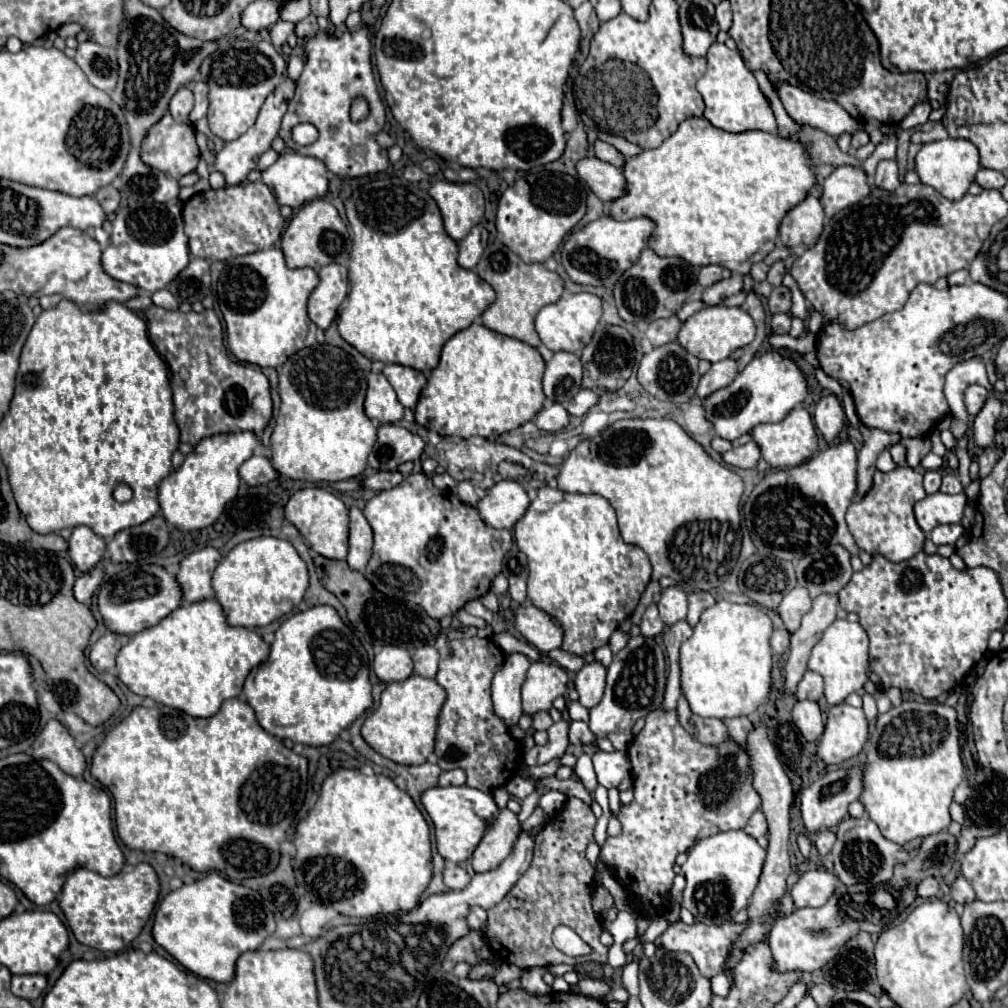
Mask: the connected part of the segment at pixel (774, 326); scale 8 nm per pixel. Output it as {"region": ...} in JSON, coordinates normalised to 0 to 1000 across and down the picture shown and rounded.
{"region":[[[768,312],[764,317],[766,331],[782,331],[784,327],[784,313],[782,312]]]}

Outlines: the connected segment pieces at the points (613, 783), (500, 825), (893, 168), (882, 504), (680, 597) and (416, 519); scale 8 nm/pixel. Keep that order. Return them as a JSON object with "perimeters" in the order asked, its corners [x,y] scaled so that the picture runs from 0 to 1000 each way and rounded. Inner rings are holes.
{"perimeters":[[[[593,744],[587,750],[587,756],[589,756],[593,776],[599,782],[611,782],[619,772],[625,770],[625,756],[623,756],[621,746],[615,746],[615,744],[597,746],[597,744]]],[[[496,804],[494,810],[482,819],[482,825],[468,847],[470,865],[490,863],[508,843],[510,833],[516,825],[516,815],[510,806]]],[[[873,159],[869,167],[869,185],[877,188],[887,188],[893,185],[891,181],[891,165],[887,159]]],[[[887,464],[885,468],[869,468],[863,488],[853,496],[843,500],[839,508],[839,520],[849,536],[849,540],[861,550],[873,548],[881,556],[895,558],[905,554],[915,546],[917,528],[909,520],[905,502],[919,492],[915,484],[915,470],[905,464]]],[[[663,581],[657,585],[657,593],[653,597],[653,605],[655,605],[655,613],[667,621],[673,615],[681,613],[681,605],[683,605],[683,597],[681,597],[681,587],[675,581]]],[[[407,470],[401,480],[375,488],[363,498],[361,512],[371,528],[369,552],[361,563],[365,577],[387,593],[419,601],[423,609],[433,615],[450,611],[464,595],[480,591],[486,585],[488,573],[496,569],[500,550],[508,544],[504,526],[482,522],[472,504],[458,500],[446,486],[431,484],[423,470]]]]}

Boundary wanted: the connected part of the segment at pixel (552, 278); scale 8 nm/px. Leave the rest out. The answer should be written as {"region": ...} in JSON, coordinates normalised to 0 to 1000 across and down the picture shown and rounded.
{"region":[[[488,240],[474,264],[472,264],[472,272],[484,280],[490,290],[492,290],[492,298],[480,308],[478,312],[478,321],[494,331],[518,337],[530,345],[536,343],[536,335],[530,327],[530,313],[534,312],[534,308],[542,302],[548,302],[556,296],[556,292],[560,290],[558,278],[552,270],[546,270],[540,266],[540,262],[520,262],[510,250],[506,250],[498,240]]]}

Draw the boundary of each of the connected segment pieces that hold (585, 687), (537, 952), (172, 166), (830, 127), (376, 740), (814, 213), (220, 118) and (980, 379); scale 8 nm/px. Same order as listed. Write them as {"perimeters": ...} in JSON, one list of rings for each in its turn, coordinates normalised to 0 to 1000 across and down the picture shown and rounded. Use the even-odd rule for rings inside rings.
{"perimeters":[[[[593,657],[581,659],[573,669],[571,669],[571,687],[573,687],[573,696],[579,702],[589,702],[597,688],[599,688],[599,675],[601,675],[601,663]]],[[[563,792],[563,800],[558,802],[558,808],[550,810],[532,829],[530,853],[526,861],[516,869],[500,893],[484,903],[480,929],[496,954],[512,956],[518,962],[585,952],[595,956],[601,954],[603,940],[595,937],[595,913],[585,897],[589,885],[589,863],[579,849],[583,835],[589,833],[589,817],[591,810],[585,800],[573,792]],[[556,917],[567,921],[587,940],[587,944],[567,950],[552,942],[548,937],[548,923]]],[[[165,111],[163,117],[159,117],[159,121],[155,121],[155,125],[151,125],[151,129],[147,129],[147,133],[143,135],[139,157],[145,165],[161,169],[171,177],[181,177],[183,173],[190,171],[198,159],[198,149],[192,137],[190,123],[179,123],[169,115],[169,111]]],[[[774,83],[772,91],[780,111],[792,123],[808,125],[827,137],[833,137],[837,131],[849,133],[857,129],[857,123],[851,117],[845,117],[831,101],[810,97],[808,93],[784,83]]],[[[409,669],[401,677],[387,677],[377,690],[377,700],[359,718],[359,732],[389,756],[405,760],[421,758],[431,746],[433,712],[440,694],[442,687],[433,675]]],[[[802,192],[794,202],[784,206],[774,220],[774,240],[782,246],[790,242],[806,244],[817,224],[817,208],[810,194]]],[[[234,38],[228,44],[218,46],[198,65],[198,79],[206,83],[206,125],[208,131],[222,141],[238,137],[252,121],[264,95],[280,81],[284,62],[280,54],[264,40]]],[[[964,353],[960,357],[954,357],[950,361],[944,363],[944,367],[940,367],[938,371],[938,383],[937,383],[937,391],[938,397],[942,401],[944,407],[944,431],[948,435],[952,435],[958,427],[960,427],[960,409],[956,403],[956,387],[962,381],[972,381],[972,383],[982,383],[980,373],[978,373],[978,365],[972,353]]]]}

